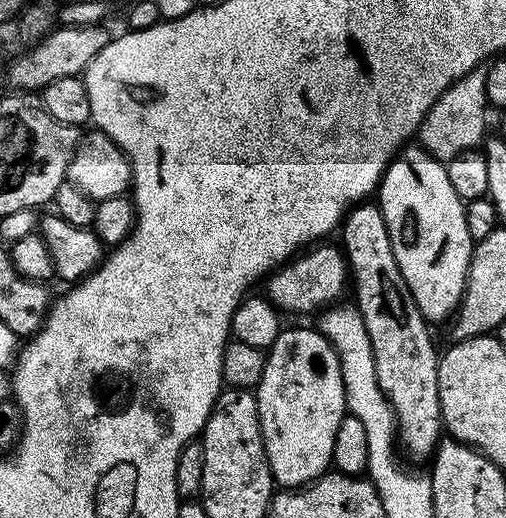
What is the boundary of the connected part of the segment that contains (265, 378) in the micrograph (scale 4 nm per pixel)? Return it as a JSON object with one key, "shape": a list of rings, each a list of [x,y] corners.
{"shape":[[[314,327],[308,329],[284,328],[270,349],[266,350],[267,362],[257,387],[259,398],[259,422],[265,443],[265,455],[269,459],[271,475],[276,486],[284,490],[298,489],[310,485],[332,468],[333,439],[337,436],[337,426],[347,413],[345,387],[341,379],[339,357],[335,349],[322,333]]]}

